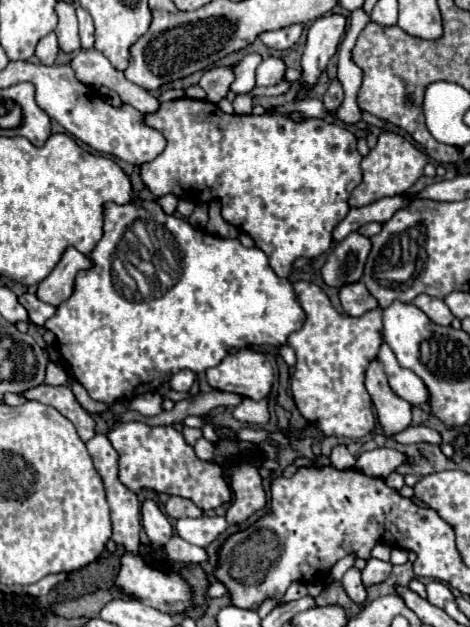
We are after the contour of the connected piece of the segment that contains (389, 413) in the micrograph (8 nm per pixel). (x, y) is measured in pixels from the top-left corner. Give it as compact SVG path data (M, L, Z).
M380 359L370 361L370 365L366 369L366 389L372 397L372 403L374 403L374 409L378 415L378 423L382 425L386 437L394 435L398 431L404 431L410 425L412 405L390 389L386 373L384 373L384 365Z

